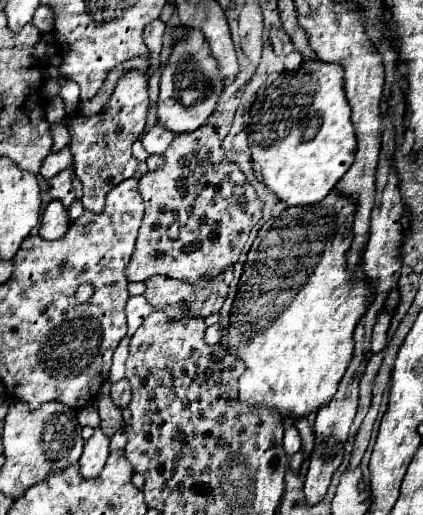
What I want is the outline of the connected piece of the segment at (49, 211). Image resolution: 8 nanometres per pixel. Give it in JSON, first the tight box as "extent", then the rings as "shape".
{"extent":[38,200,70,240],"shape":[[[52,200],[48,204],[48,208],[44,210],[38,234],[44,240],[58,240],[58,238],[62,238],[66,234],[68,226],[70,226],[70,218],[68,218],[66,208],[58,200]]]}

